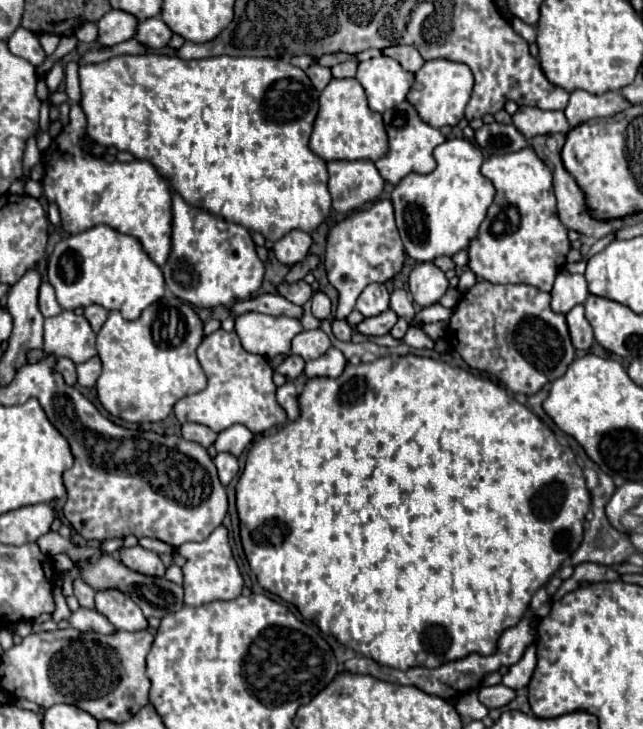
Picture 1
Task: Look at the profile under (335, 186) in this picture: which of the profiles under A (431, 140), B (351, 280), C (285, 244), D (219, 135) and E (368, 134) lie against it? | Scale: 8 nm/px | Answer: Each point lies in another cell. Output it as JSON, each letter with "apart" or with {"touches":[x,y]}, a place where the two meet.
{"A":{"touches":[379,172]},"B":{"touches":[361,208]},"C":"apart","D":{"touches":[328,187]},"E":{"touches":[351,160]}}

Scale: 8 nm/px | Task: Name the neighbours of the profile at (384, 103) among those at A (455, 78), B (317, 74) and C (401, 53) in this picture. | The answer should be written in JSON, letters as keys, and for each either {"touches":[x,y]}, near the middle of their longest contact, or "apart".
{"A":{"touches":[414,87]},"B":"apart","C":{"touches":[398,62]}}

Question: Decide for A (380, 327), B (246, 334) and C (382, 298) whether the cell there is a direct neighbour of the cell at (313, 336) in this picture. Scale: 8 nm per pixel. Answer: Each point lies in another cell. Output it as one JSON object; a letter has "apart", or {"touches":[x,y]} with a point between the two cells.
{"A":"apart","B":{"touches":[293,340]},"C":"apart"}

